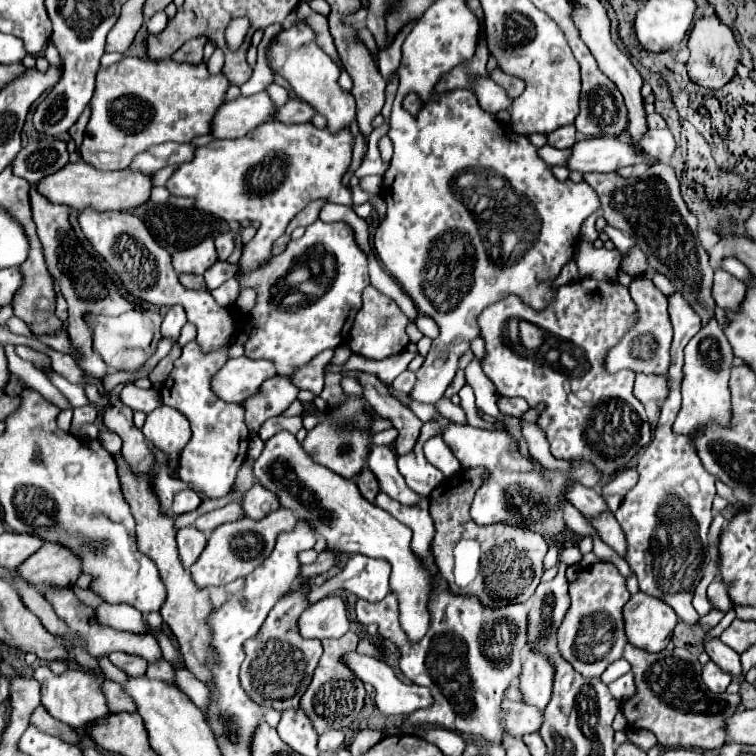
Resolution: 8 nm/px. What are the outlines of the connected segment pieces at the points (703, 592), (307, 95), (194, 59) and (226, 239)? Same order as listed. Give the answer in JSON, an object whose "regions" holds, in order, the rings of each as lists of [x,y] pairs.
{"regions":[[[[711,565],[711,567],[705,571],[703,579],[699,581],[699,585],[697,585],[697,589],[695,589],[693,607],[695,607],[695,611],[697,611],[701,617],[705,617],[705,615],[711,611],[711,603],[709,603],[709,599],[707,599],[707,587],[709,587],[709,583],[713,581],[713,577],[715,577],[715,567]]],[[[297,19],[295,25],[283,29],[271,41],[271,45],[267,47],[267,61],[271,71],[285,77],[285,81],[291,85],[299,99],[311,103],[311,107],[315,107],[319,115],[327,117],[327,127],[331,131],[339,131],[351,125],[351,121],[355,119],[355,99],[351,91],[343,91],[339,87],[337,79],[341,75],[341,69],[317,45],[317,33],[303,19]]],[[[195,37],[189,39],[175,55],[175,59],[179,57],[179,61],[189,61],[189,63],[199,63],[203,59],[203,47],[205,47],[205,39],[203,37]]],[[[225,233],[225,235],[219,235],[215,239],[215,249],[217,249],[217,255],[219,255],[219,261],[227,261],[227,257],[233,253],[235,245],[233,245],[233,233]]]]}

